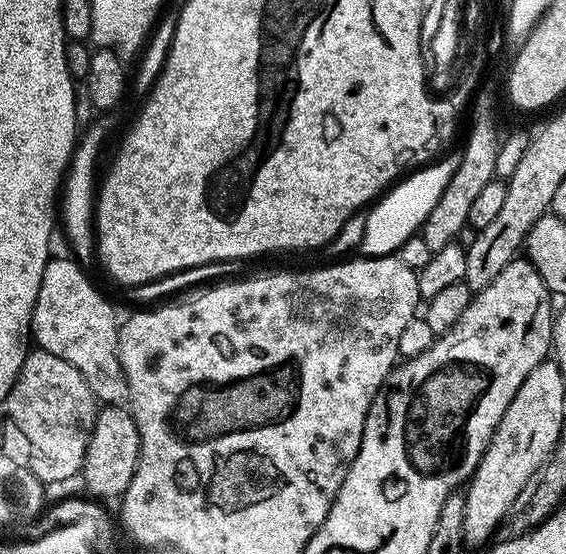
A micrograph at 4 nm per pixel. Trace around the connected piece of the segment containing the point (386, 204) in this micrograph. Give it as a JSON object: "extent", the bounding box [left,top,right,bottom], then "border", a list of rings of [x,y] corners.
{"extent":[359,151,463,256],"border":[[[457,151],[444,157],[408,174],[372,206],[373,211],[366,214],[366,227],[359,246],[364,256],[392,255],[422,228],[463,160],[462,154]]]}

